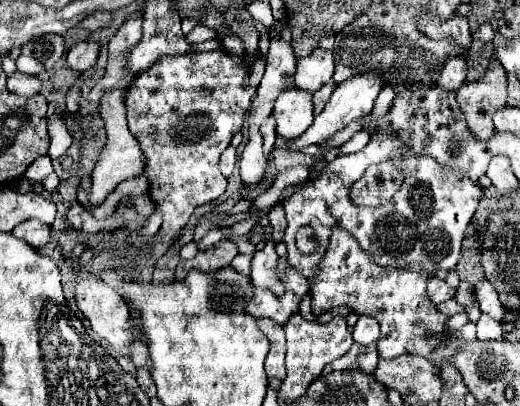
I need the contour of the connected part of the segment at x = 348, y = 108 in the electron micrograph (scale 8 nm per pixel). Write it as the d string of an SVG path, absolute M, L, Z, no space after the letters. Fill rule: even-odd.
M376 70L366 72L366 74L356 74L356 76L348 78L346 82L338 84L336 90L334 90L334 94L332 94L332 98L328 100L328 104L326 104L324 110L320 112L320 116L314 118L312 126L304 132L304 136L300 136L300 138L288 142L288 150L290 150L290 152L298 152L298 150L304 150L304 148L310 146L310 144L320 146L320 144L324 144L330 136L334 136L338 130L342 130L346 124L350 124L352 120L370 114L370 110L372 110L372 106L374 106L374 100L376 100L376 96L378 96L378 92L380 92L382 88L384 88L384 84L382 84L380 74L378 74Z

